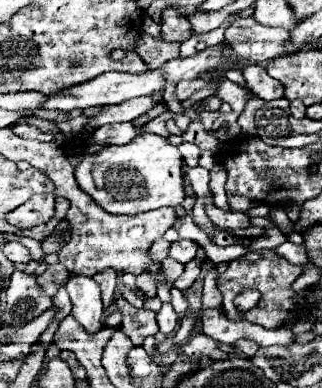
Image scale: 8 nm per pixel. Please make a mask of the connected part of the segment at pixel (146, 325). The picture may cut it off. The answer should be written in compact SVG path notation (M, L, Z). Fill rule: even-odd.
M117 299L115 301L117 311L123 313L123 333L135 343L141 345L149 335L157 335L159 327L155 321L155 313L147 311L147 309L135 309L133 305L129 305L125 299Z

